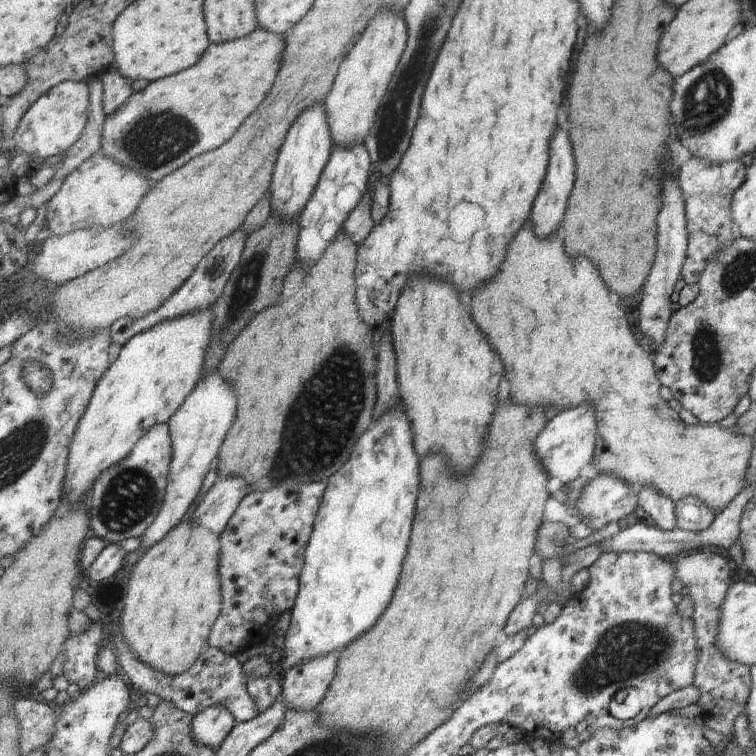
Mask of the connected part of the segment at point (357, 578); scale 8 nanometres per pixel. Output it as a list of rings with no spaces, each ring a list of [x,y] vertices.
[[[401,404],[399,408],[391,408],[391,412],[372,425],[361,442],[357,442],[353,458],[349,458],[349,462],[329,478],[324,502],[316,516],[316,529],[305,553],[300,593],[284,636],[283,656],[279,662],[284,671],[347,648],[373,630],[384,616],[397,590],[399,574],[407,556],[417,498],[421,492],[421,461],[413,442],[412,422]]]

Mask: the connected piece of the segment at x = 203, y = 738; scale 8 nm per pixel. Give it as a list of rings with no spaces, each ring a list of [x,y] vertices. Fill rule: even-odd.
[[[217,704],[194,716],[192,730],[197,743],[218,750],[237,724],[230,710]]]

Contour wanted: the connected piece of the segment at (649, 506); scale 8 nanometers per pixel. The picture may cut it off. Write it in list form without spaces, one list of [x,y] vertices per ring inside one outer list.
[[[641,485],[637,490],[638,506],[653,519],[654,526],[663,531],[676,528],[674,502],[663,494],[658,494],[651,486]]]

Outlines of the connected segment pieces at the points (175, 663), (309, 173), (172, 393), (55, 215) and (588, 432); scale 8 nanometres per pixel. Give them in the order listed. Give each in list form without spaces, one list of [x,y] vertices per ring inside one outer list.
[[[190,519],[177,525],[168,536],[152,546],[131,570],[128,592],[122,601],[119,619],[123,638],[131,652],[151,668],[169,676],[187,672],[209,645],[213,625],[223,610],[224,598],[220,577],[221,537]]]
[[[324,102],[306,109],[296,119],[281,148],[274,171],[271,190],[273,216],[280,215],[282,219],[294,221],[300,218],[312,200],[312,195],[328,166],[335,144]]]
[[[213,307],[185,314],[181,318],[175,317],[175,320],[169,322],[161,322],[159,326],[134,336],[123,346],[117,359],[111,363],[108,372],[99,381],[92,401],[73,436],[63,490],[64,496],[71,504],[79,504],[88,490],[93,490],[105,470],[129,458],[133,448],[141,438],[145,438],[145,434],[149,434],[157,425],[171,422],[171,418],[185,404],[203,376],[212,336]]]
[[[96,153],[65,180],[62,190],[47,204],[46,232],[65,236],[78,230],[125,223],[135,214],[147,192],[147,180],[136,171]]]
[[[583,402],[570,409],[551,413],[545,430],[536,441],[536,450],[546,474],[568,484],[575,480],[579,468],[593,458],[593,442],[596,442],[596,412],[590,402]]]

